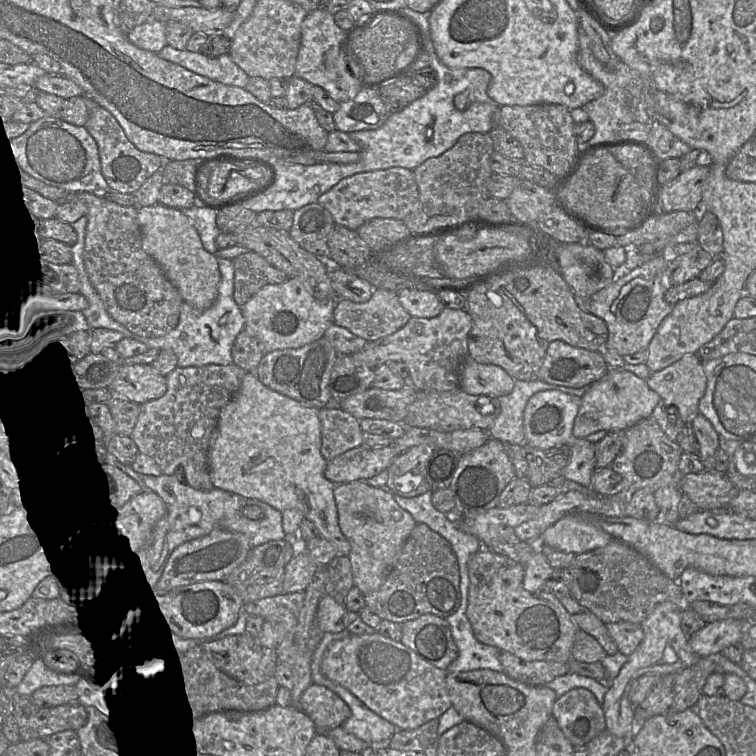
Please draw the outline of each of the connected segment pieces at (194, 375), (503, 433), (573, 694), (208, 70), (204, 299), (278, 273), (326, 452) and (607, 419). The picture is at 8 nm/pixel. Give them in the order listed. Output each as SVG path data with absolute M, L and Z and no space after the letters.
M234 363L185 368L177 366L166 377L166 393L159 399L140 405L140 413L131 435L138 451L151 457L159 465L162 474L174 475L178 467L183 467L189 486L200 491L214 489L209 474L209 447L215 435L220 412L239 390L246 373L247 371Z
M540 379L516 380L513 391L498 398L500 413L488 430L489 436L503 443L526 444L524 409L529 399L537 392L557 390L557 388L557 385L546 383Z
M574 688L557 698L552 716L573 746L587 745L606 730L602 706L585 688Z
M166 46L157 55L164 60L225 85L245 88L250 79L228 54L210 58L201 52L181 51Z
M162 204L138 208L137 219L144 251L159 265L183 301L198 310L210 308L217 299L221 281L217 255L205 250L191 220L181 209Z
M253 251L238 255L232 261L234 265L233 298L241 307L264 285L279 284L288 279L283 271Z
M322 408L318 416L321 424L321 454L327 461L363 445L359 420L350 413L340 408Z
M609 370L604 377L592 383L581 398L573 425L573 439L586 438L597 431L627 430L639 421L649 418L661 397L643 380L627 370Z

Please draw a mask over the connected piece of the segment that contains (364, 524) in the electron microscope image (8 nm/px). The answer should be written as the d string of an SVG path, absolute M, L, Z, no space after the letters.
M365 480L335 484L334 499L340 529L351 546L347 556L354 585L363 595L376 591L417 523L409 512L400 507L391 492L368 485Z

